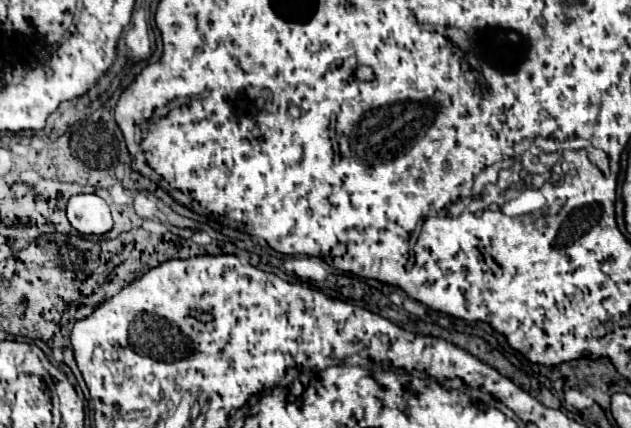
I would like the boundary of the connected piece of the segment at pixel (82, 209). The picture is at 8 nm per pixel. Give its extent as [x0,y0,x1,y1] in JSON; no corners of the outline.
[68,194,112,234]

